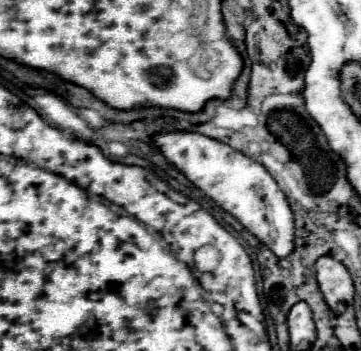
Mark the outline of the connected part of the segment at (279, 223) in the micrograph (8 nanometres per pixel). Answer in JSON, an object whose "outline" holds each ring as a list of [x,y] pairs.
{"outline":[[[168,132],[154,138],[156,148],[170,160],[196,188],[230,212],[266,248],[284,258],[284,244],[294,244],[294,214],[284,192],[266,168],[246,154],[196,132]]]}

